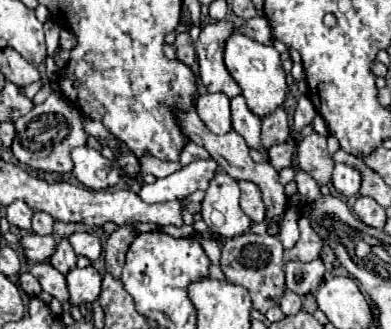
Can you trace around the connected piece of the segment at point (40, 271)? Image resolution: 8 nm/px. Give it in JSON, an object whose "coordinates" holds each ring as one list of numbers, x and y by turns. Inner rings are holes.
{"coordinates":[[38,262,30,268,30,274,38,278,42,284,42,290,48,292,50,296,58,298,62,304,68,302,68,288,66,288,66,278,60,274,56,268,52,268,50,262]]}

